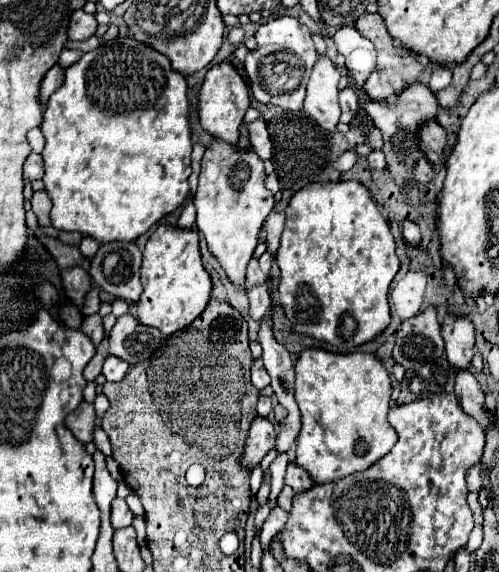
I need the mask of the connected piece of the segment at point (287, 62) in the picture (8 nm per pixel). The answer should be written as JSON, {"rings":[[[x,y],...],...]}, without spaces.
{"rings":[[[278,17],[260,25],[254,37],[256,49],[252,49],[244,59],[254,99],[260,103],[272,103],[286,111],[298,111],[304,101],[306,81],[318,59],[310,29],[294,17]]]}

